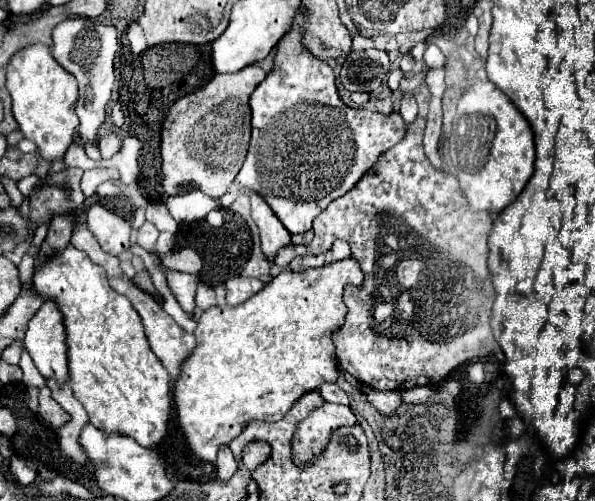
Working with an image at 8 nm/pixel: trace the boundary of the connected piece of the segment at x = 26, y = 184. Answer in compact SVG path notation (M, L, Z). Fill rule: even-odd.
M31 174L31 176L27 176L27 178L21 178L21 180L17 182L17 188L19 188L25 196L29 196L29 194L33 192L33 188L35 188L39 182L41 182L41 178L35 176L35 174Z

